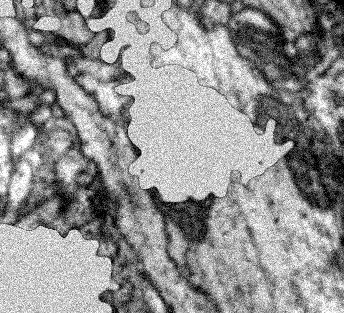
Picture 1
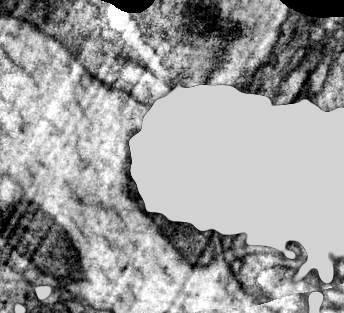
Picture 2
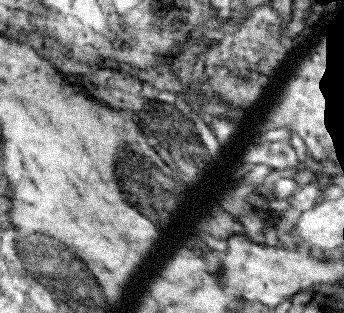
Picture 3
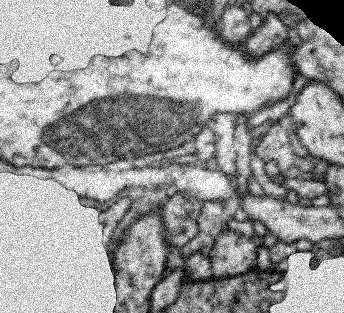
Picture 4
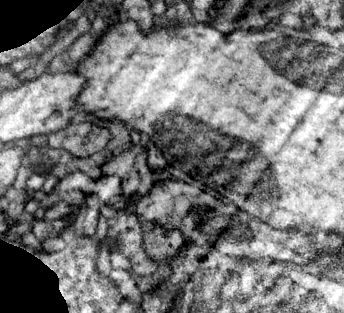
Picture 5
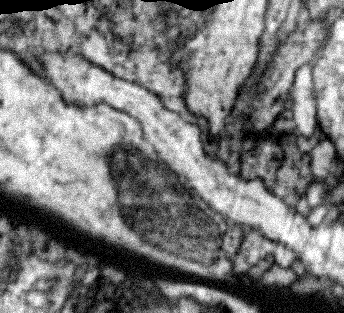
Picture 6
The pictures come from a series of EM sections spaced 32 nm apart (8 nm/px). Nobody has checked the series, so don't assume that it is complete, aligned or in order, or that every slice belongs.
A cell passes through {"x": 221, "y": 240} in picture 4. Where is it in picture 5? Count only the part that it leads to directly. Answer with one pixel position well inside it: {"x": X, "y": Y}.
{"x": 102, "y": 261}

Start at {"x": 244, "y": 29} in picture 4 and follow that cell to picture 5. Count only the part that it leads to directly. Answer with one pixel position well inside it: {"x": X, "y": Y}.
{"x": 180, "y": 14}

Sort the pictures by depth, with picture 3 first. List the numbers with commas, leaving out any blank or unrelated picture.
3, 5, 2, 1, 6, 4

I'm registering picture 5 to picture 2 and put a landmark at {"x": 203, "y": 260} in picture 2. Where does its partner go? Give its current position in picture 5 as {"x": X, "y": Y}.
{"x": 165, "y": 121}

